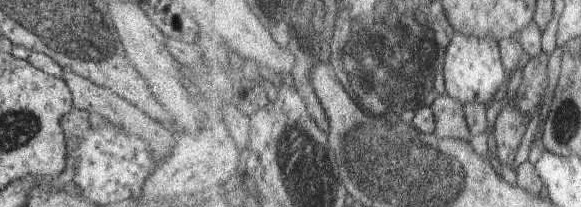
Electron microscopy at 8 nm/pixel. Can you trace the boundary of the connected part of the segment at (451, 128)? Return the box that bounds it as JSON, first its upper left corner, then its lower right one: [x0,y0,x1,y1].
[430,94,474,139]

